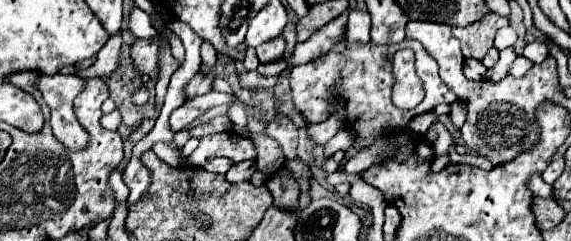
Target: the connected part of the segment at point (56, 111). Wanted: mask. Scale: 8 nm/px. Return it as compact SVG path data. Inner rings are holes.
M39 76L39 90L51 108L51 128L67 150L81 150L89 144L89 134L79 126L73 112L75 96L85 88L83 76Z

